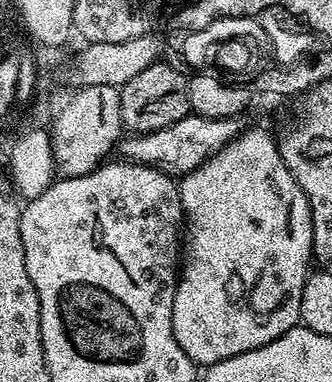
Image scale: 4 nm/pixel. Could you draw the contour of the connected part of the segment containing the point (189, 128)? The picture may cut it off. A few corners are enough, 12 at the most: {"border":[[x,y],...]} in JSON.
{"border":[[190,113],[119,144],[127,162],[189,175],[242,130]]}

